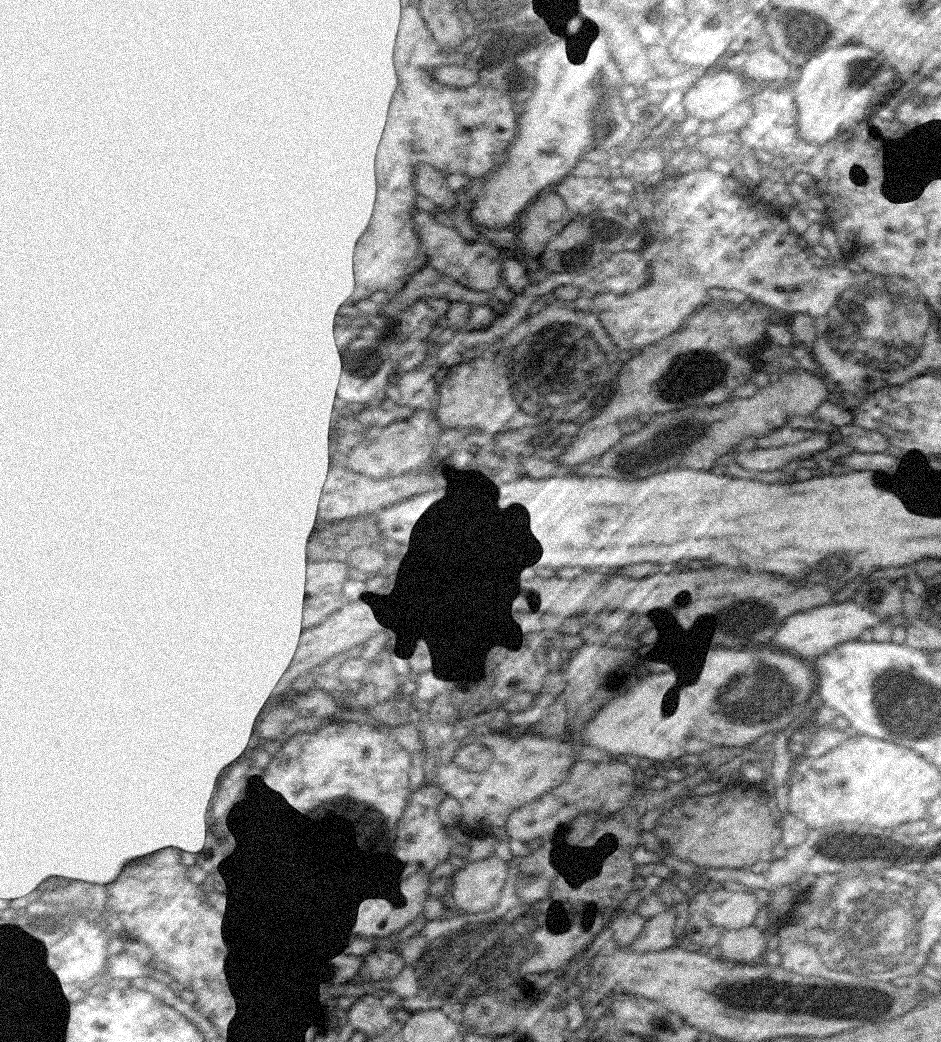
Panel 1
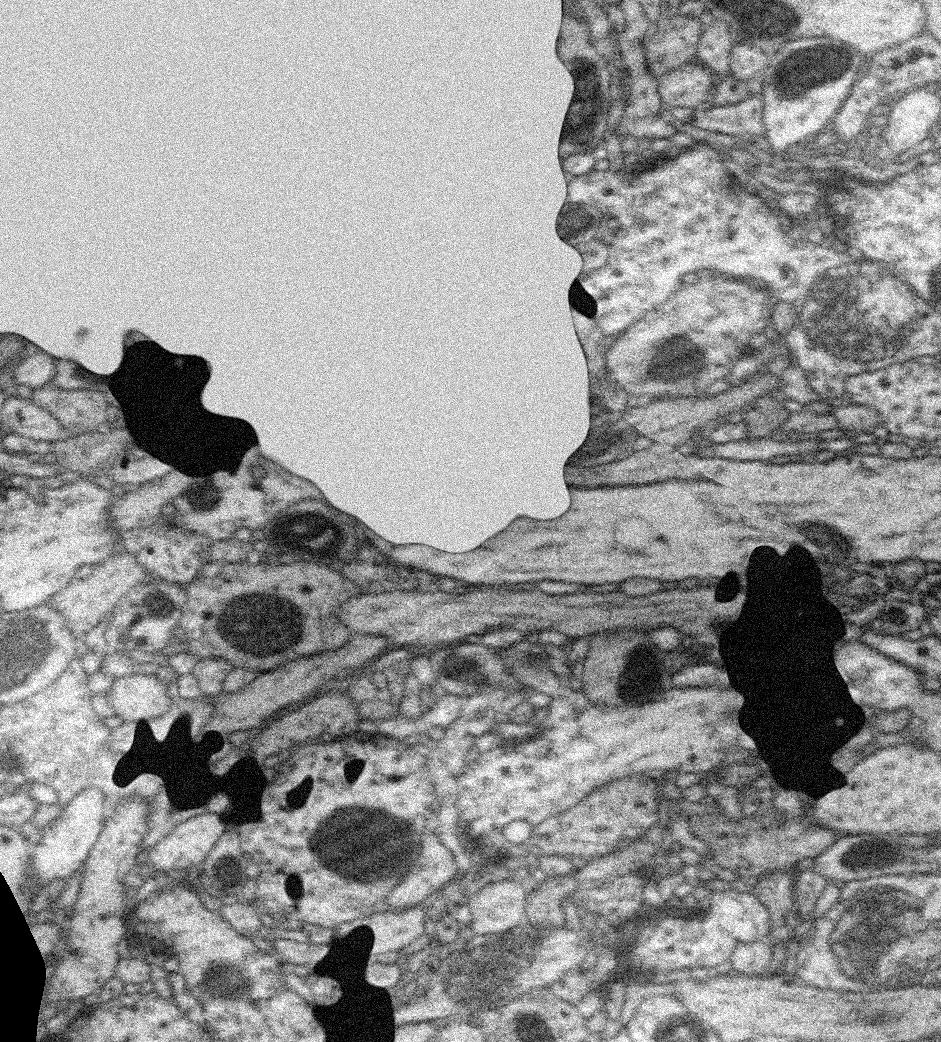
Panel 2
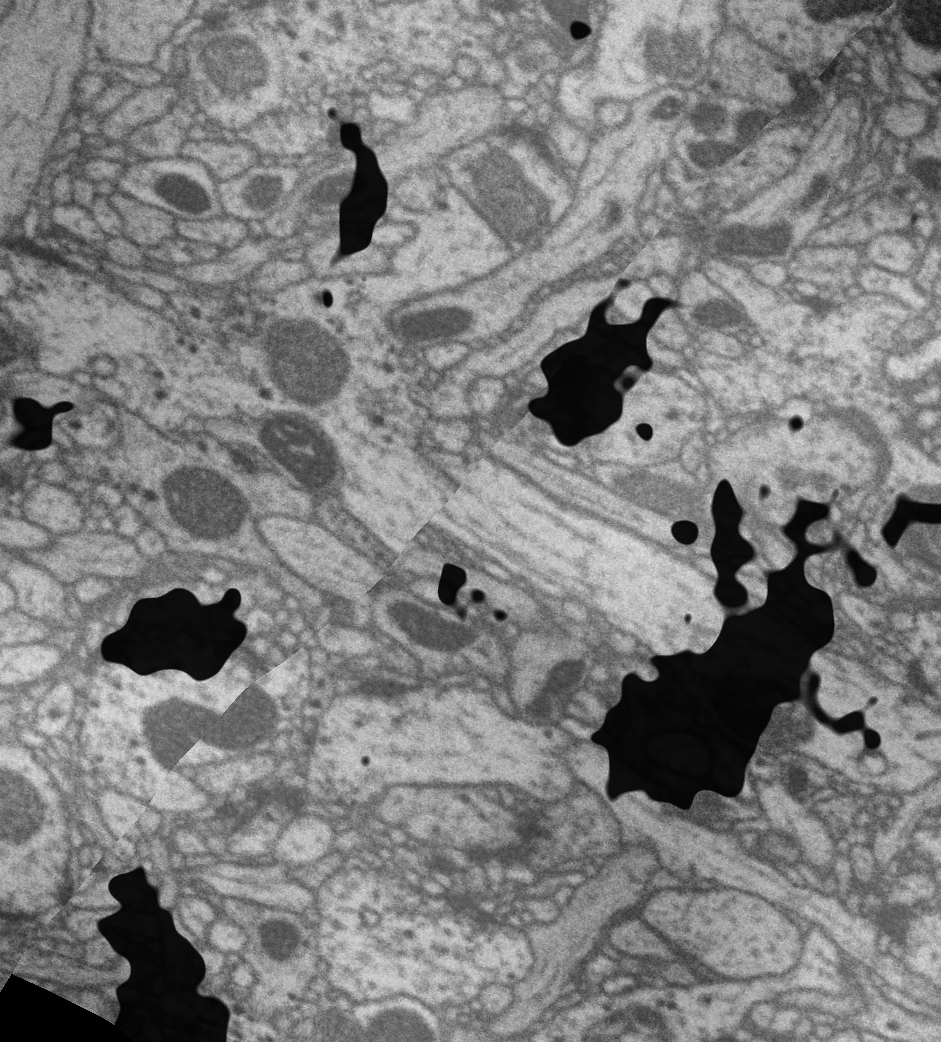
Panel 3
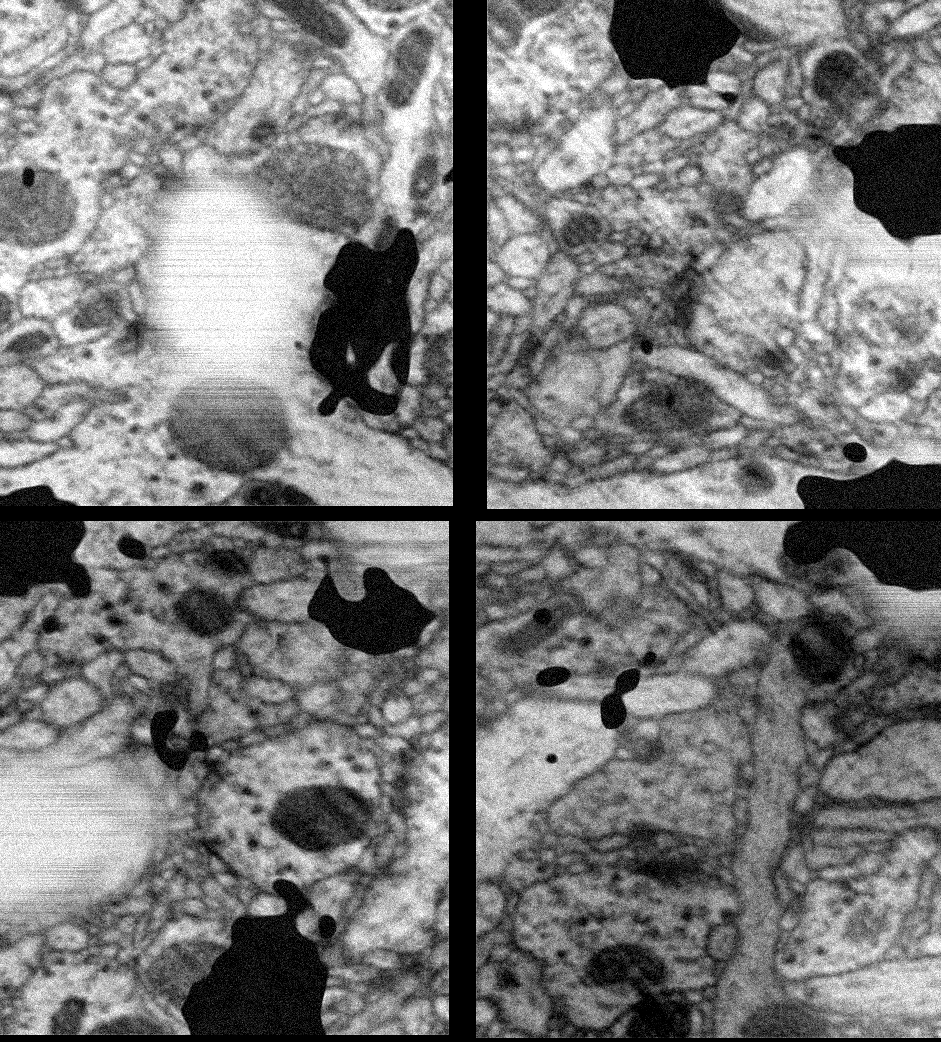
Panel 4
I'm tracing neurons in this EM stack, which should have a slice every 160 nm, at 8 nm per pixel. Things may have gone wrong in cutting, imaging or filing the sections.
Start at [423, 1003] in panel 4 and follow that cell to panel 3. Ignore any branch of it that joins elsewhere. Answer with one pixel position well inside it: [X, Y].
[197, 913]

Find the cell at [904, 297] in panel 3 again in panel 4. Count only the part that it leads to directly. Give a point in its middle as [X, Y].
[683, 123]

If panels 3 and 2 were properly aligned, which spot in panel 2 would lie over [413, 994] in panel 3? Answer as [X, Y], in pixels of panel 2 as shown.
[668, 996]

